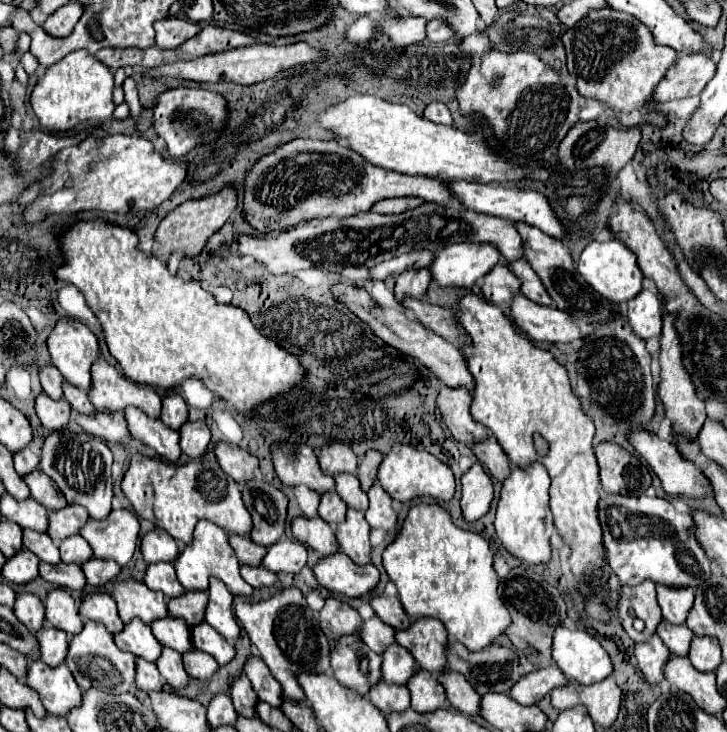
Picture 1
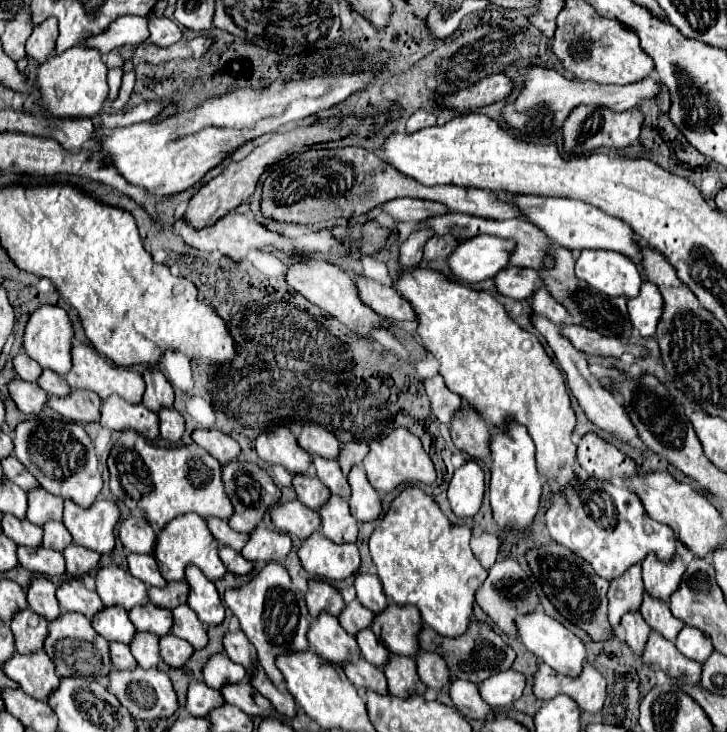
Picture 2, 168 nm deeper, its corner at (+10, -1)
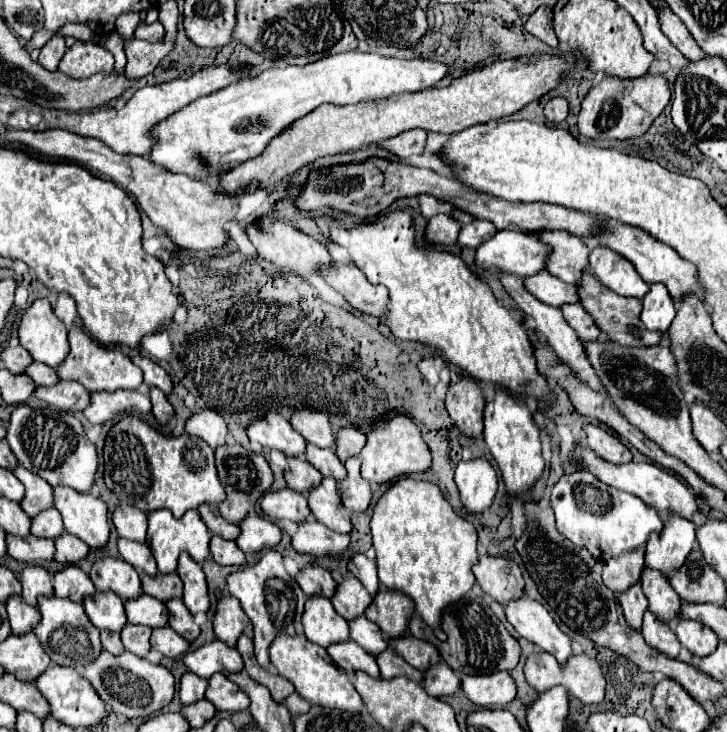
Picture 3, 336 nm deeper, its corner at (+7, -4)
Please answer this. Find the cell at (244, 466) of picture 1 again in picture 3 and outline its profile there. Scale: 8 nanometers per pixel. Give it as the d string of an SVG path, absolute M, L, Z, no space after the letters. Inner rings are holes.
M210 409L196 411L186 421L186 431L188 431L188 435L194 435L194 437L200 437L202 441L206 441L212 449L226 445L226 439L228 439L228 429L226 429L224 419L216 411L210 411Z

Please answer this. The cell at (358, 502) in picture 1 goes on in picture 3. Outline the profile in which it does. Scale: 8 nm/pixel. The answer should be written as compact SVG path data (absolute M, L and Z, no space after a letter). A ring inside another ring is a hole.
M308 445L306 447L306 459L324 475L324 477L332 477L336 481L344 479L344 465L340 463L340 459L336 457L334 449L320 449L316 445Z

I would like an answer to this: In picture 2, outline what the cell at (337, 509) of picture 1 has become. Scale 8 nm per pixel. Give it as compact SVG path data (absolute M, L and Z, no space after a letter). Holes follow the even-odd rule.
M293 474L291 484L293 484L293 490L297 492L297 498L313 510L319 510L321 504L325 504L325 500L331 494L329 488L321 484L319 478L313 474Z

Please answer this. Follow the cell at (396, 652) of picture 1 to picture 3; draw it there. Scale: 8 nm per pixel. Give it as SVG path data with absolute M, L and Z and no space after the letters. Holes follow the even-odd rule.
M364 615L350 621L350 639L356 641L366 653L370 655L380 655L380 651L388 649L388 641L384 639L382 631L378 625L368 621Z

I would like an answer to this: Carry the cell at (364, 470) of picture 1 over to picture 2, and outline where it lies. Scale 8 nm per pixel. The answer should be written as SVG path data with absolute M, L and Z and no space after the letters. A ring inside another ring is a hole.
M347 442L347 444L343 444L341 446L341 452L339 452L339 464L341 464L341 470L343 470L343 474L347 476L349 474L349 470L351 470L351 466L355 466L355 464L361 464L361 460L365 458L365 454L369 452L369 446L365 444L365 442Z

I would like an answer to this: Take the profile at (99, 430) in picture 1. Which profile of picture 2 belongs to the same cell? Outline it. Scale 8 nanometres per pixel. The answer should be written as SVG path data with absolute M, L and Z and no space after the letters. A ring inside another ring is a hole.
M71 390L67 396L51 396L47 400L47 406L51 406L55 412L59 412L65 420L87 424L95 422L101 414L101 398L97 398L95 392L89 390Z

